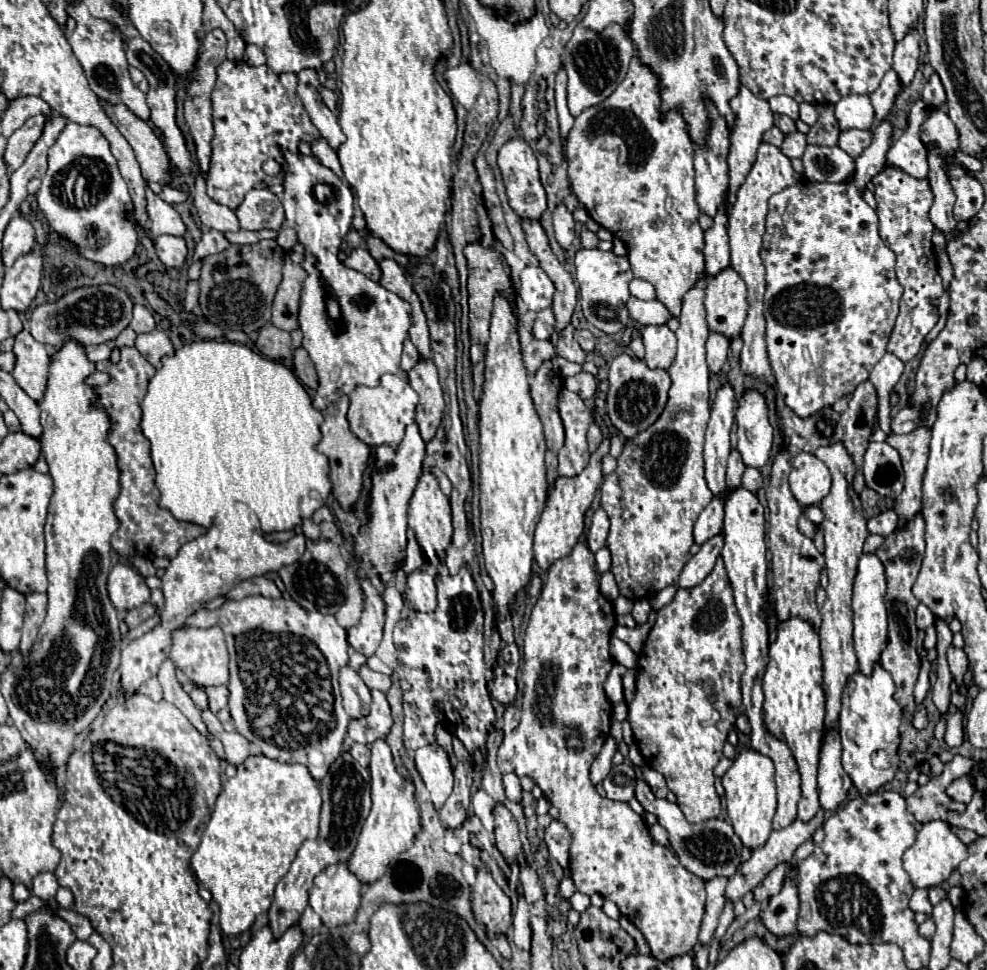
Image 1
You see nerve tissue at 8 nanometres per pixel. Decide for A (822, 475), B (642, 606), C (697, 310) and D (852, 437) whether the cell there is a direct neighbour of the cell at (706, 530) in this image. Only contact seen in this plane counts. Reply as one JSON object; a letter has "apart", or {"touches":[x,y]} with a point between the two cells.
{"A":"apart","B":"apart","C":{"touches":[697,519]},"D":"apart"}

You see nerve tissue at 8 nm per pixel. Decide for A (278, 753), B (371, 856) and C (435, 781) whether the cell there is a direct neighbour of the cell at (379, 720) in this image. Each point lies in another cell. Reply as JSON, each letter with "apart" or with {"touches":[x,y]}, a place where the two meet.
{"A":{"touches":[347,730]},"B":{"touches":[376,740]},"C":"apart"}

